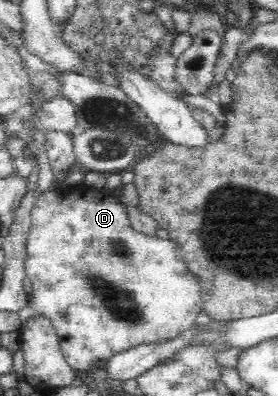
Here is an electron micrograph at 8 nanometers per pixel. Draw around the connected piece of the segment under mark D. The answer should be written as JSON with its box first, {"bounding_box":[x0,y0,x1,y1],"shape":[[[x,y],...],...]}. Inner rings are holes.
{"bounding_box":[24,188,203,375],"shape":[[[48,188],[36,197],[31,210],[31,223],[27,236],[28,240],[26,240],[28,242],[26,244],[26,264],[24,264],[25,274],[32,283],[32,292],[29,294],[27,305],[30,306],[33,314],[44,315],[52,321],[58,335],[62,354],[66,357],[66,361],[70,363],[70,367],[82,375],[89,371],[94,362],[107,361],[113,354],[121,350],[174,338],[196,323],[198,313],[203,310],[200,282],[181,258],[178,247],[168,239],[162,240],[154,235],[148,236],[135,231],[131,227],[128,211],[126,210],[128,210],[128,206],[101,189],[88,189],[87,192],[82,192],[82,190],[64,192],[64,190],[56,190],[56,188]]]}

